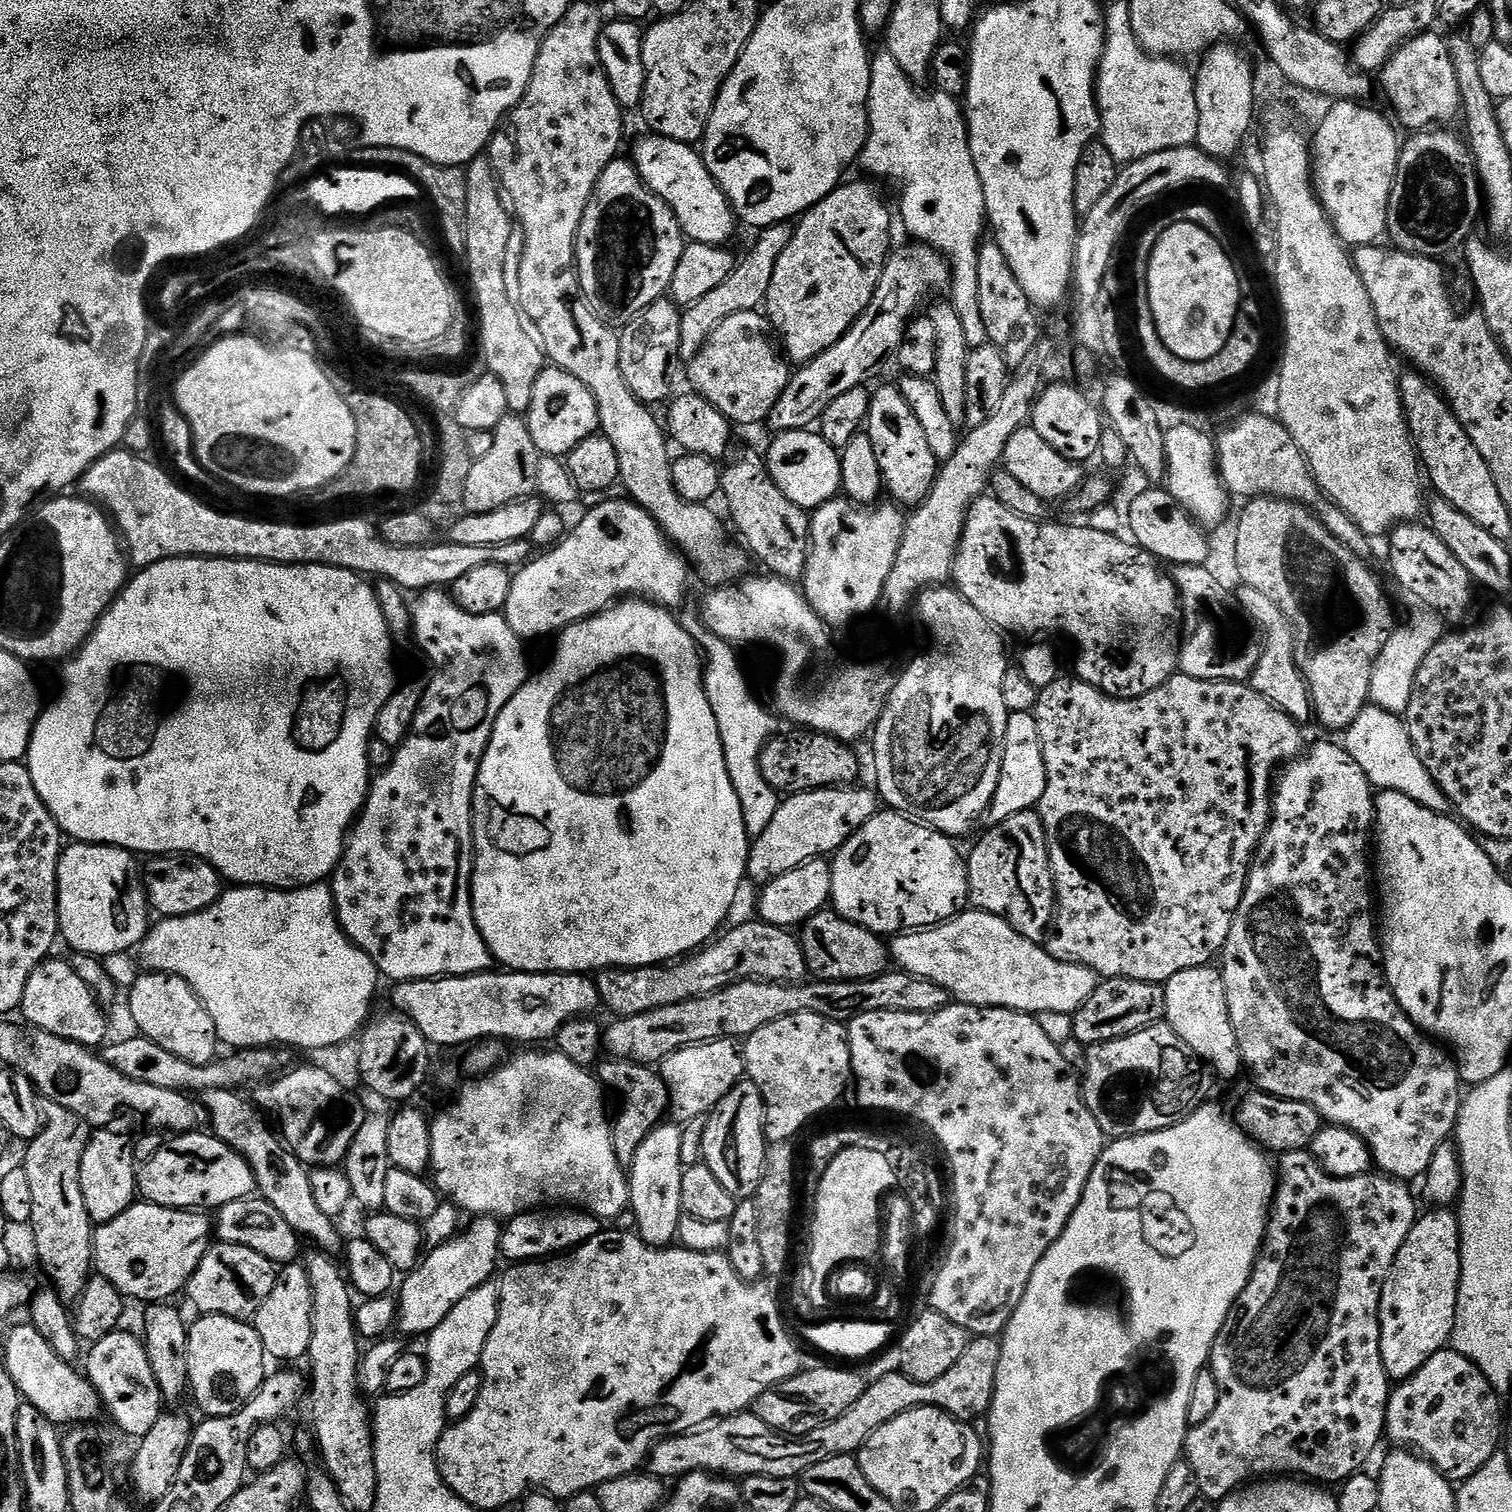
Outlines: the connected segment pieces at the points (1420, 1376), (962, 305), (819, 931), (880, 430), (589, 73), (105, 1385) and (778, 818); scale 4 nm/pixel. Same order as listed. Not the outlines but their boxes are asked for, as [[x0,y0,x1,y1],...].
[[1384,1346,1504,1482],[858,50,988,349],[798,910,890,980],[866,383,938,506],[486,2,749,586],[86,1331,166,1438],[747,787,881,886]]

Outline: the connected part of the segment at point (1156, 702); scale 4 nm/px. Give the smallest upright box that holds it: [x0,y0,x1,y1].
[1034,674,1305,986]

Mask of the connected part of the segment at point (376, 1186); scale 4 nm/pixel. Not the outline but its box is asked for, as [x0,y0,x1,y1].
[343,1088,393,1210]

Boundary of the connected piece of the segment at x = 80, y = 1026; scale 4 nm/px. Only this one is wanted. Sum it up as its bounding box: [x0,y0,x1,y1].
[19,958,108,1050]

